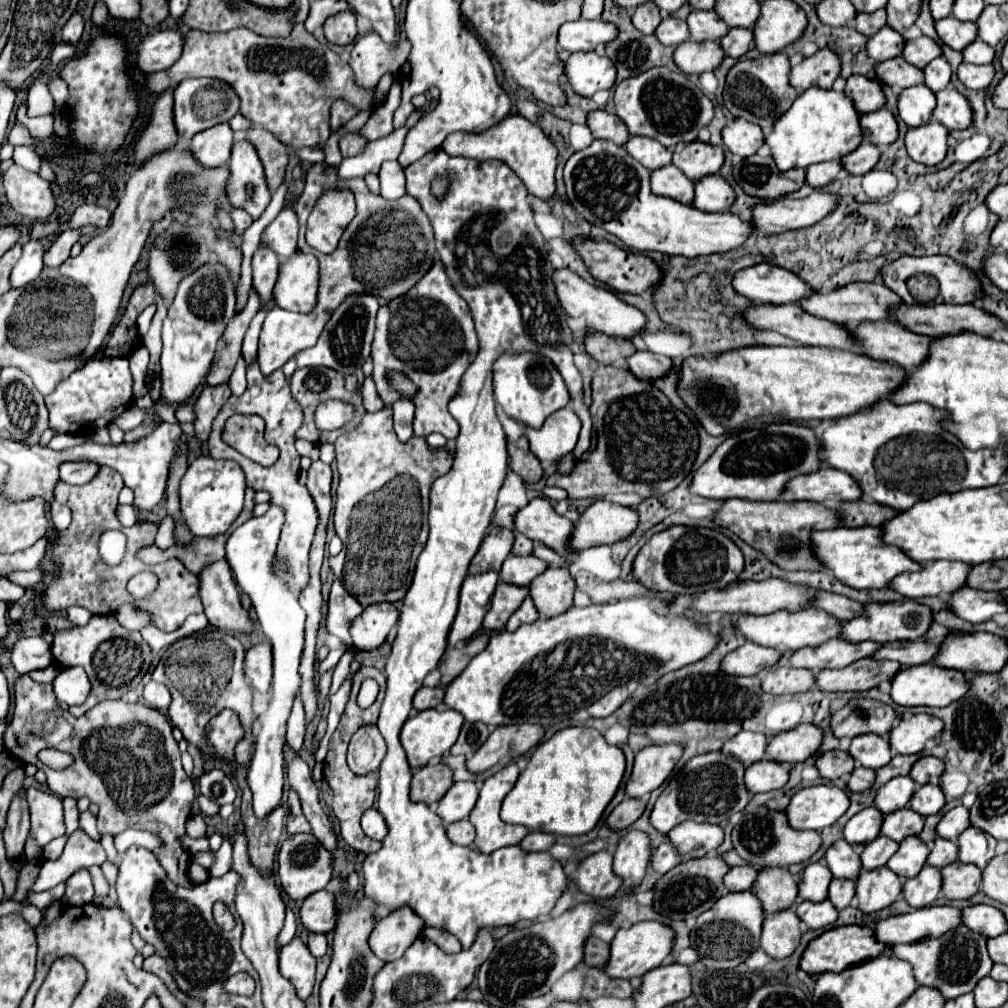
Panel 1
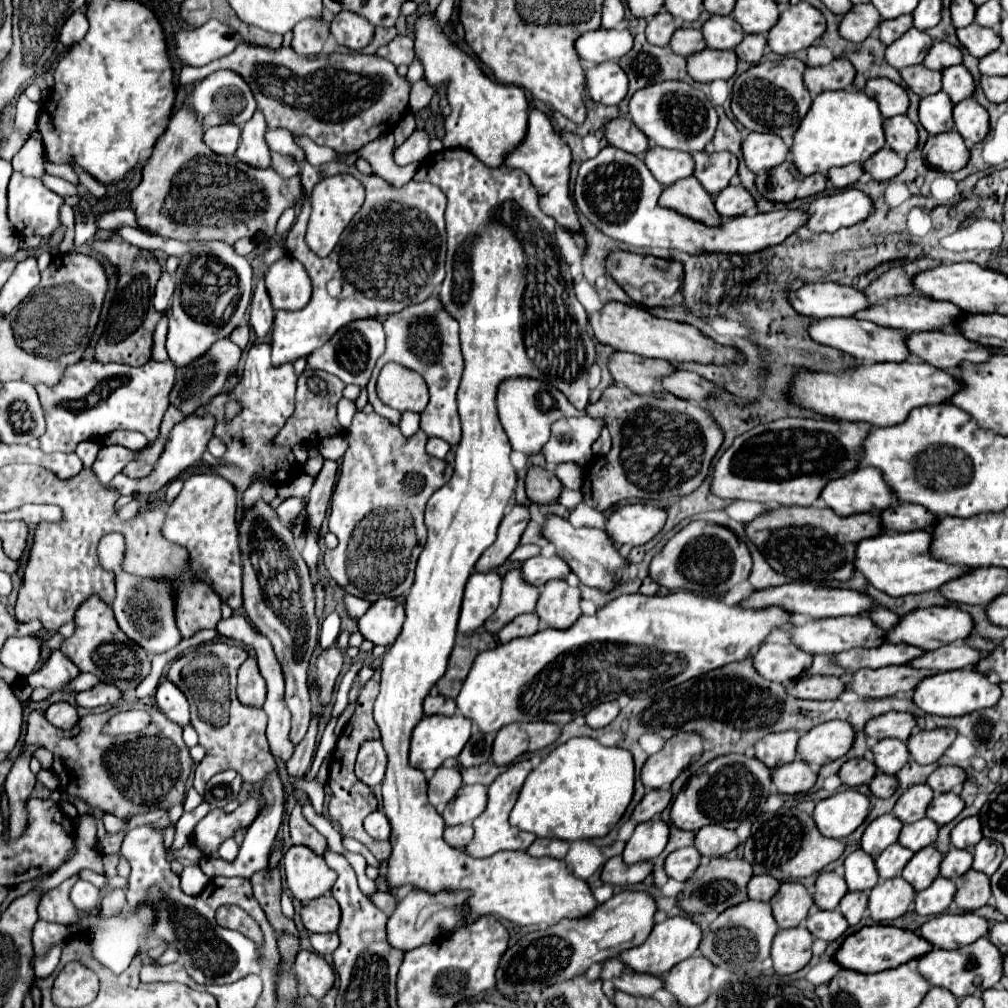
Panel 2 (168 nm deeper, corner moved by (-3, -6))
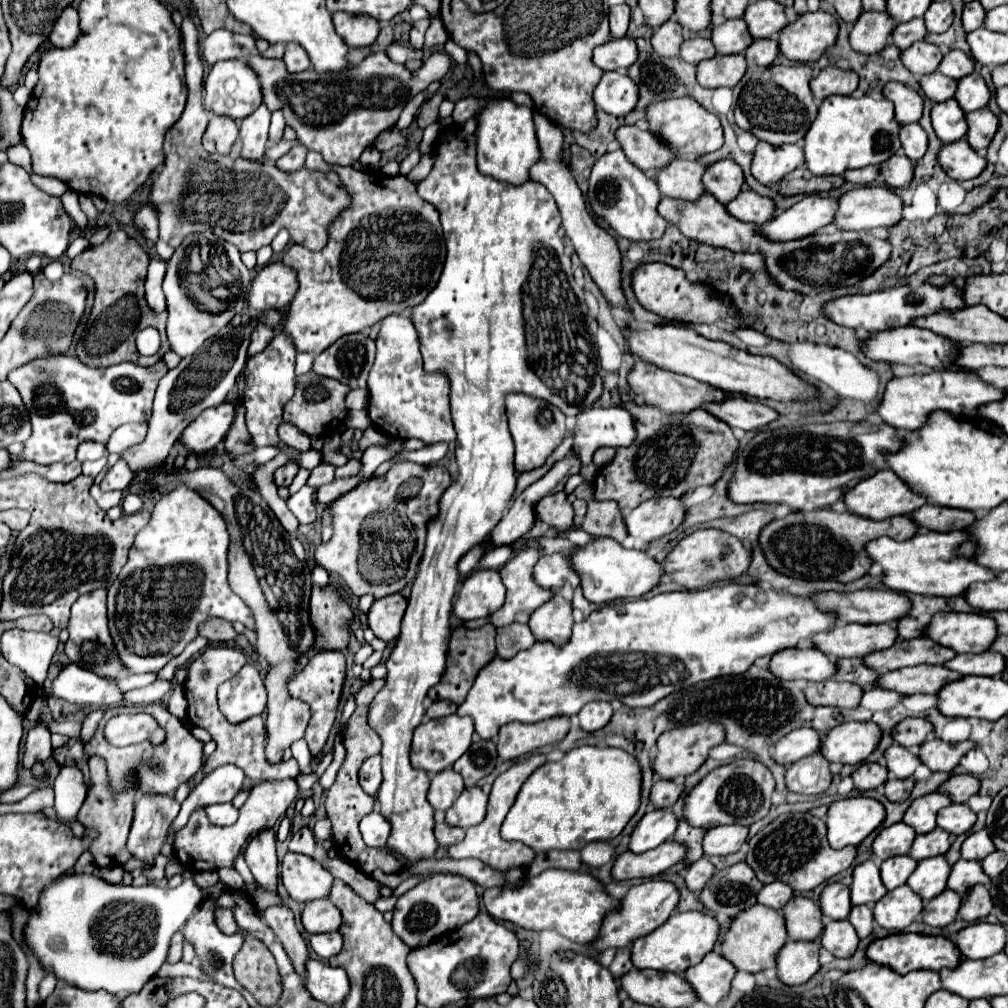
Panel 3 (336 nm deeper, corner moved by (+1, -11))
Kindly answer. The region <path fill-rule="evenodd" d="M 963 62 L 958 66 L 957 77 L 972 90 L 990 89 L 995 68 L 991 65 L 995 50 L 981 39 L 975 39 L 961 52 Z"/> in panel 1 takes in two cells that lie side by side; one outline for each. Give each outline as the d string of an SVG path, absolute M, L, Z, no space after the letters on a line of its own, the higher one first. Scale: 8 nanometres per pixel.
M977 38L966 46L961 54L965 63L987 65L993 61L995 50L991 45Z
M960 63L958 66L957 77L960 82L972 90L990 89L995 68L991 64L976 65L971 63Z

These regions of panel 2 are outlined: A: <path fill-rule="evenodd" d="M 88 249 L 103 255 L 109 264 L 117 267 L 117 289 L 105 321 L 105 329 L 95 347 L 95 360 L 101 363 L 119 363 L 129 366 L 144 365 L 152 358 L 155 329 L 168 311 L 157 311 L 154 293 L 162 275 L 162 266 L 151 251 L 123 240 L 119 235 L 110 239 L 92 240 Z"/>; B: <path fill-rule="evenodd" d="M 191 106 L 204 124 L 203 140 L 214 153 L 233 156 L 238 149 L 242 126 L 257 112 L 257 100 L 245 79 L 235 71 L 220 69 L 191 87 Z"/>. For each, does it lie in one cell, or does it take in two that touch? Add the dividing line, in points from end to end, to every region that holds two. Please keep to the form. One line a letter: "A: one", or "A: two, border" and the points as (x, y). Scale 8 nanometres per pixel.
A: one
B: two, border (241, 126), (232, 122), (224, 122), (205, 129)

